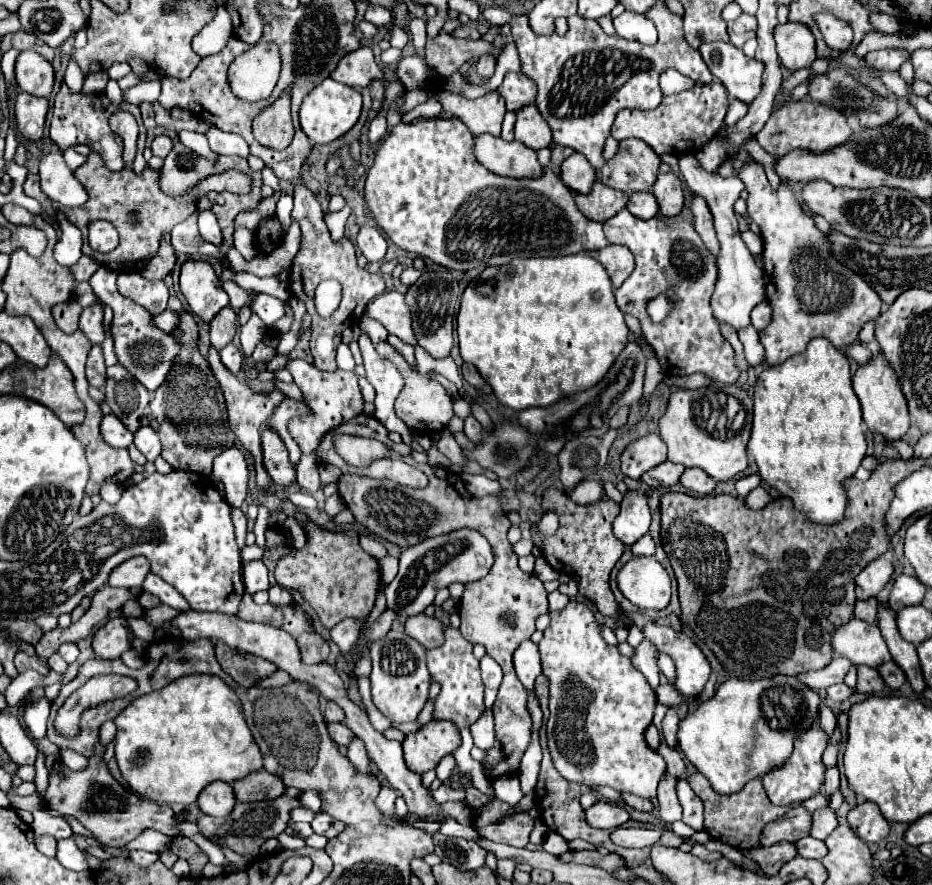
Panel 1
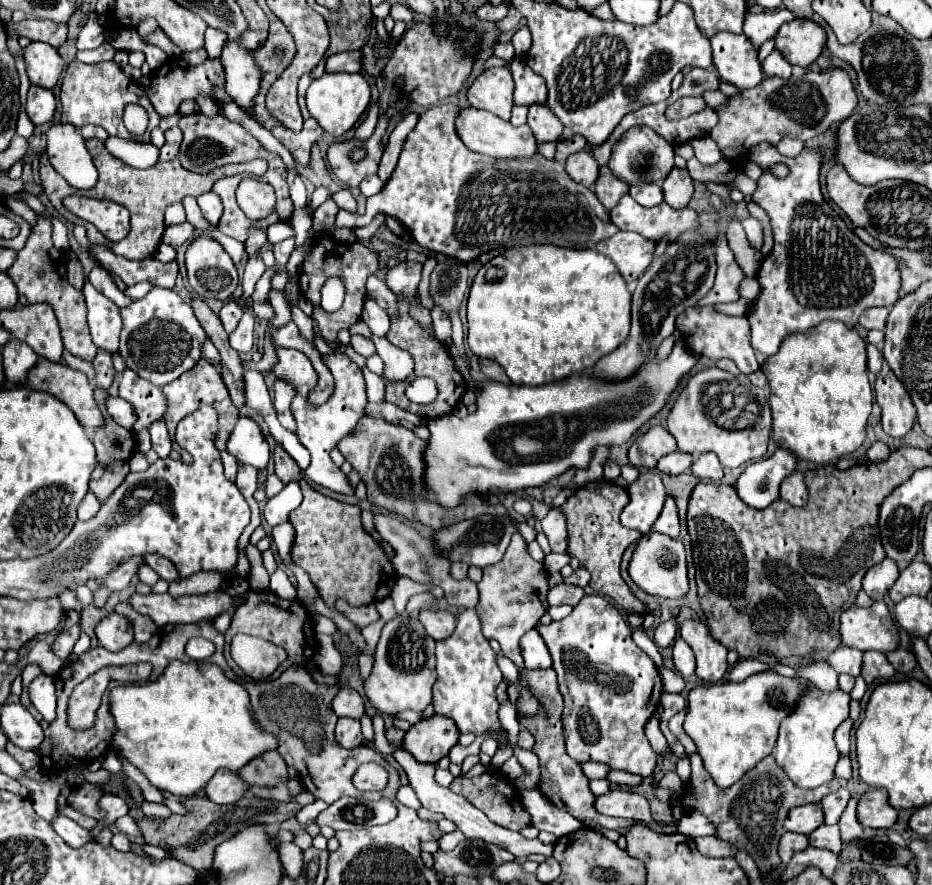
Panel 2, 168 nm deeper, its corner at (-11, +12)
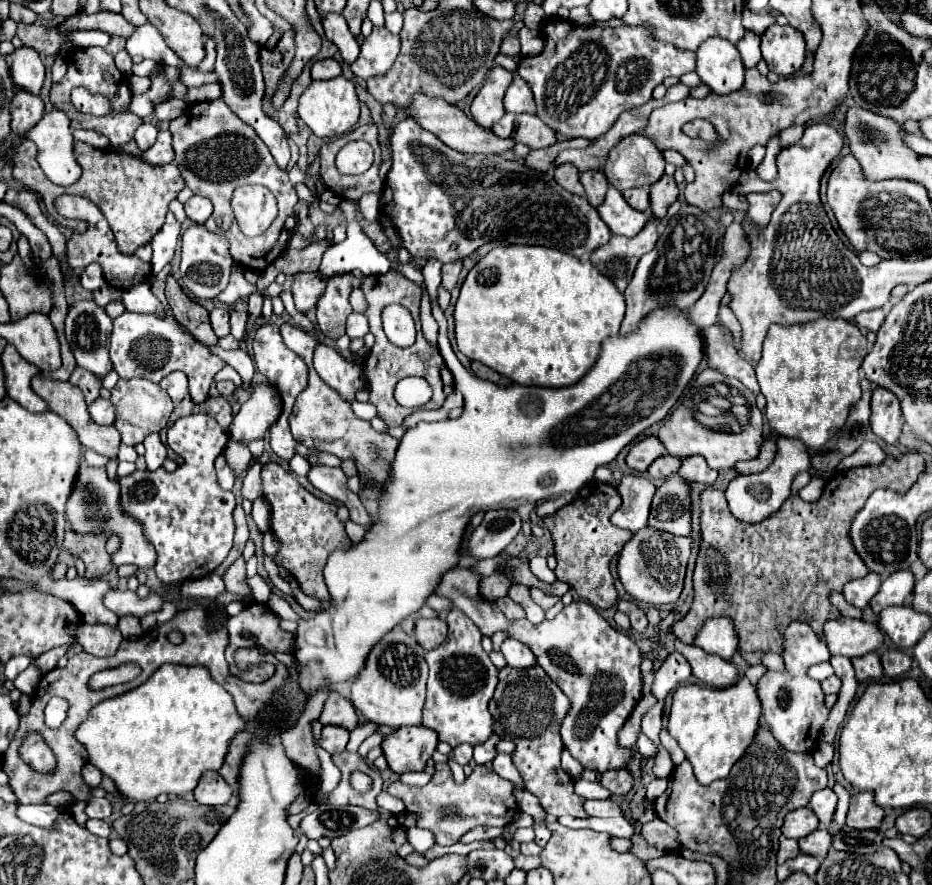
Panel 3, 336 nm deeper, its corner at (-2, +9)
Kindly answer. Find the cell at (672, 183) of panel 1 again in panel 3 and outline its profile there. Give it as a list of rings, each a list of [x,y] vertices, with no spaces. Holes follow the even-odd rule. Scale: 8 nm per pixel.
[[[664,175],[660,181],[656,181],[650,187],[650,209],[656,219],[666,217],[668,207],[678,199],[678,185],[674,177]]]

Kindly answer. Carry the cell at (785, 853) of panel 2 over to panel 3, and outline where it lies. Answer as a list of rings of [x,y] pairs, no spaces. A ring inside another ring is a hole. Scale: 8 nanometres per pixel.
[[[780,837],[780,849],[778,849],[778,865],[782,865],[784,861],[796,857],[800,853],[798,841],[796,839],[788,839],[788,837]]]

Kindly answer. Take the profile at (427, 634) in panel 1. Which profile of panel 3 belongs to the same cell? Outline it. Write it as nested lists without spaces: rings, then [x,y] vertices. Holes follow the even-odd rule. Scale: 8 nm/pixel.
[[[418,619],[416,621],[416,629],[414,629],[414,633],[416,633],[416,641],[426,649],[426,651],[430,651],[430,649],[434,649],[434,647],[438,647],[440,643],[444,643],[444,639],[446,639],[446,621],[442,621],[442,619]]]

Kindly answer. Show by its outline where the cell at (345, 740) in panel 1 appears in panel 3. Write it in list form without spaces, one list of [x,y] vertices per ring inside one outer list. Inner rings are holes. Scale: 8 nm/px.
[[[326,725],[322,727],[322,735],[318,745],[322,749],[326,749],[330,755],[342,753],[346,749],[348,743],[348,731],[344,731],[344,727],[336,727],[336,725]]]

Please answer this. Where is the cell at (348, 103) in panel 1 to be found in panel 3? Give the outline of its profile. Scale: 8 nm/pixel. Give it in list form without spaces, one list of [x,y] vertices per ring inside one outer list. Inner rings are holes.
[[[334,77],[328,81],[312,81],[312,85],[302,93],[298,103],[298,117],[312,129],[314,135],[322,139],[340,137],[356,125],[360,115],[360,101],[356,97],[354,83],[346,77]]]

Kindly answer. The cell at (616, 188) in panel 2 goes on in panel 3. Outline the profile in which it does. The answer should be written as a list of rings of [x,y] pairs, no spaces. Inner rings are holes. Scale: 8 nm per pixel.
[[[590,169],[590,171],[584,171],[580,175],[580,181],[586,189],[588,203],[592,203],[592,207],[598,207],[604,201],[604,195],[606,195],[606,189],[608,189],[606,175],[598,169]]]

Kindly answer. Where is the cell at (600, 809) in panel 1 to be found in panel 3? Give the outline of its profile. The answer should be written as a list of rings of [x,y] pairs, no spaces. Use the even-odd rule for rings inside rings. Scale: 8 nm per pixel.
[[[606,799],[606,801],[586,801],[584,809],[592,817],[620,817],[622,815],[620,807],[610,799]]]

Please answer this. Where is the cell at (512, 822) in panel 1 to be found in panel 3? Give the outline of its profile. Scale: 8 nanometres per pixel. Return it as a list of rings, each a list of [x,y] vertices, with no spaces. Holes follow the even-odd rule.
[[[436,763],[436,771],[428,785],[408,787],[396,781],[388,787],[388,793],[402,799],[406,805],[406,811],[416,815],[416,825],[432,831],[436,845],[444,845],[444,847],[458,843],[458,839],[466,831],[478,825],[506,827],[518,811],[512,783],[508,783],[506,779],[500,779],[500,775],[486,769],[484,765],[476,765],[464,783],[456,783],[448,763]]]

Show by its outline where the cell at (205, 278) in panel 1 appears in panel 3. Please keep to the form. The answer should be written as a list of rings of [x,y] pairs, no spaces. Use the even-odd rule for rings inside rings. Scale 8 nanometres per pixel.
[[[190,225],[182,235],[182,263],[180,263],[180,275],[184,281],[184,287],[200,299],[214,299],[220,291],[226,289],[230,271],[234,267],[234,259],[228,251],[228,239],[208,231],[204,225]]]

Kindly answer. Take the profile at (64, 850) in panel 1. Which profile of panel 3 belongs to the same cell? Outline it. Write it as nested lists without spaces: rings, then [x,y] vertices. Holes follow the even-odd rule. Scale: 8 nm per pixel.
[[[18,803],[18,807],[16,807],[16,815],[22,821],[32,823],[36,827],[52,827],[58,813],[60,811],[52,805],[22,805],[22,803]]]

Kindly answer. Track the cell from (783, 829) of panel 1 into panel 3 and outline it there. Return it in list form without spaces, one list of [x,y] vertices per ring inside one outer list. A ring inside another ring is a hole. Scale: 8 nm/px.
[[[804,807],[804,809],[796,809],[796,811],[788,813],[788,817],[786,817],[784,825],[782,825],[782,833],[786,837],[800,839],[800,837],[806,837],[812,831],[816,831],[818,825],[820,823],[818,823],[816,815],[812,815],[812,809]]]

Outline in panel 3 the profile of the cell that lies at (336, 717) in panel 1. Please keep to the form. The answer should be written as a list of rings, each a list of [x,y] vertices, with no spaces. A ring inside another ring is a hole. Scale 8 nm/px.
[[[336,691],[328,693],[324,711],[318,719],[322,725],[340,725],[348,731],[358,727],[358,715],[356,709],[352,707],[352,703],[348,699],[344,699],[342,695],[338,695]]]

